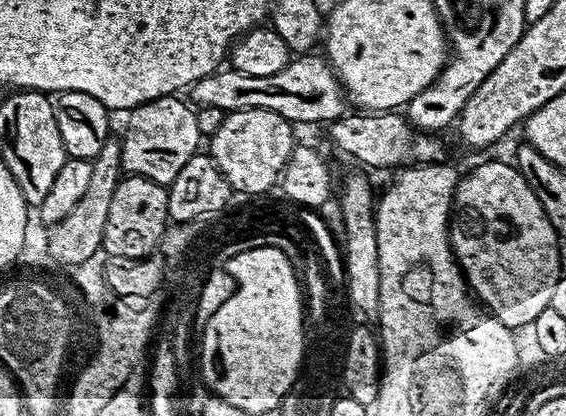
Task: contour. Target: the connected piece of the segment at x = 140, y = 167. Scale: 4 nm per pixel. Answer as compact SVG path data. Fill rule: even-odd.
M176 94L160 96L157 100L151 100L131 109L129 116L132 117L128 120L128 129L122 132L120 146L120 153L122 154L120 166L125 173L133 176L145 176L154 182L167 186L174 182L174 178L178 178L178 170L182 170L182 166L186 166L186 162L190 162L190 158L197 155L199 148L196 147L202 141L202 135L196 121L196 112L193 109L188 109L179 100L180 98Z

